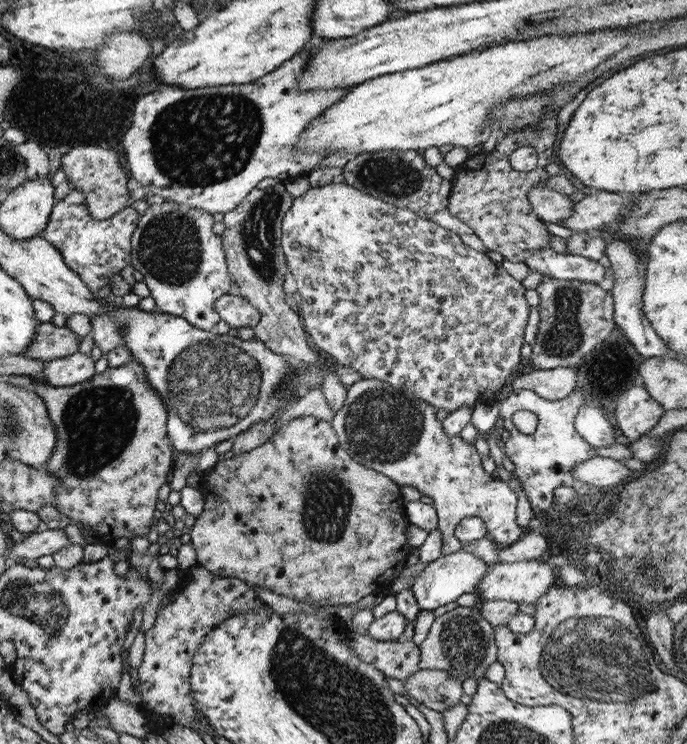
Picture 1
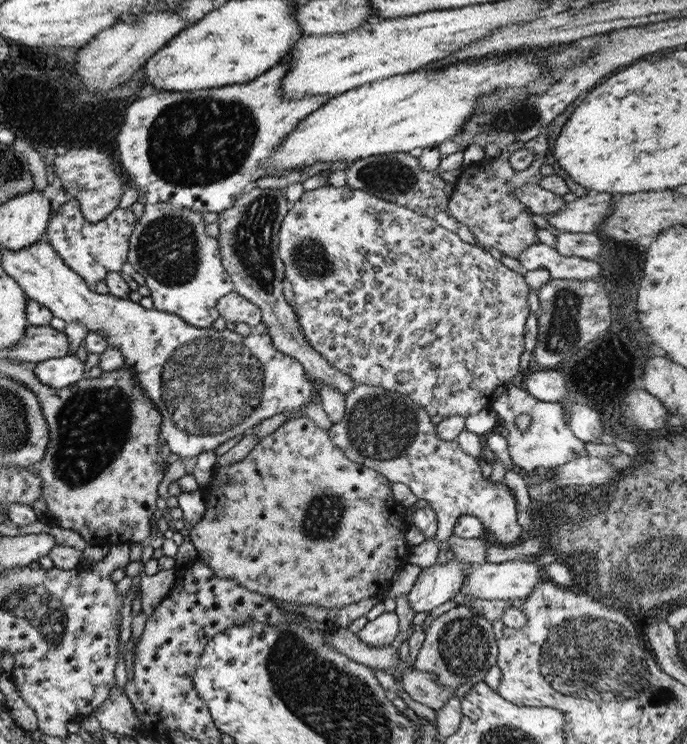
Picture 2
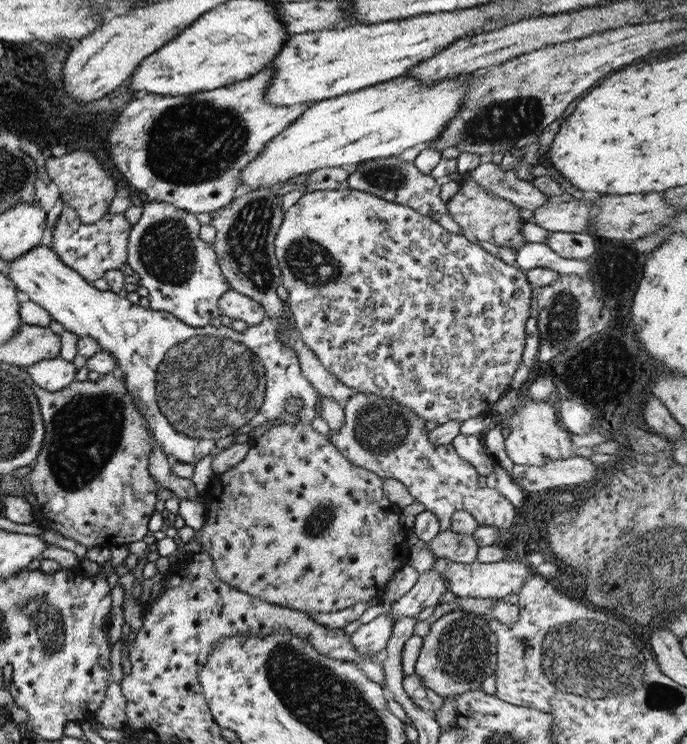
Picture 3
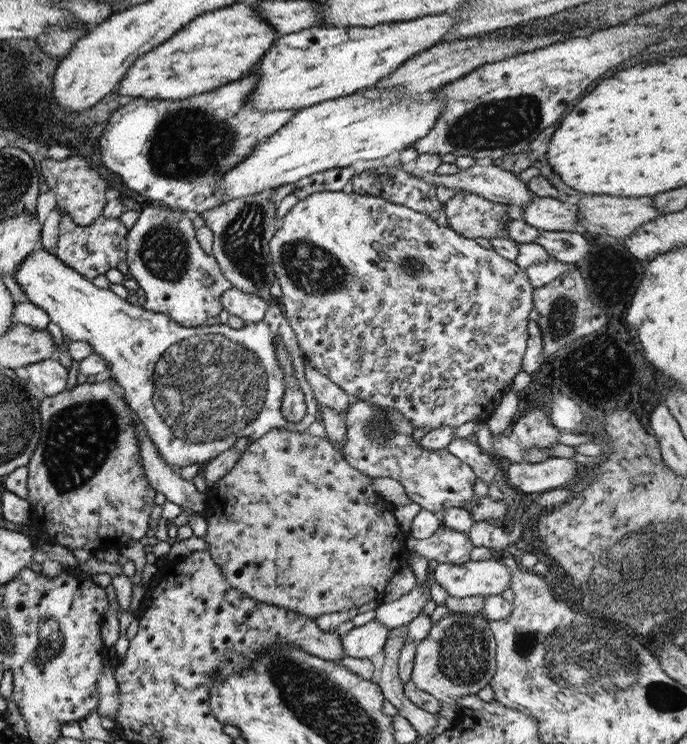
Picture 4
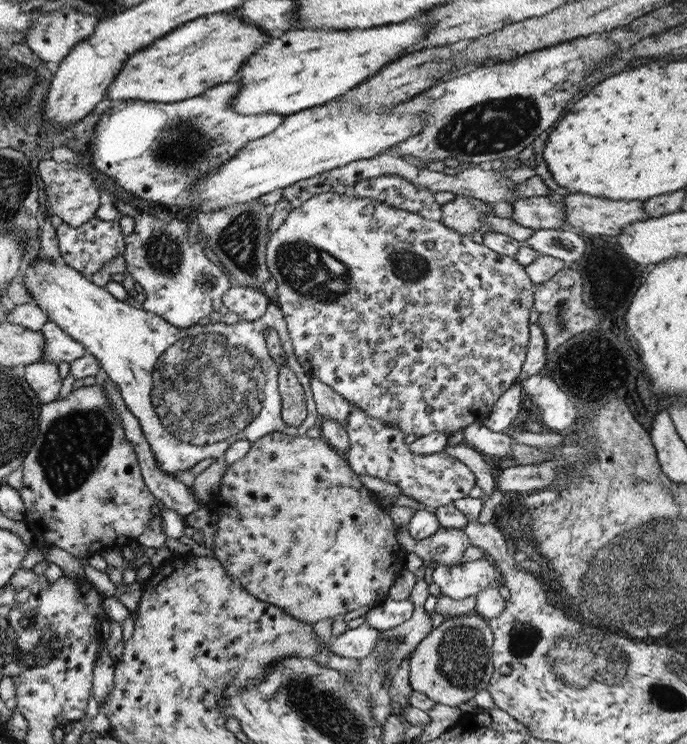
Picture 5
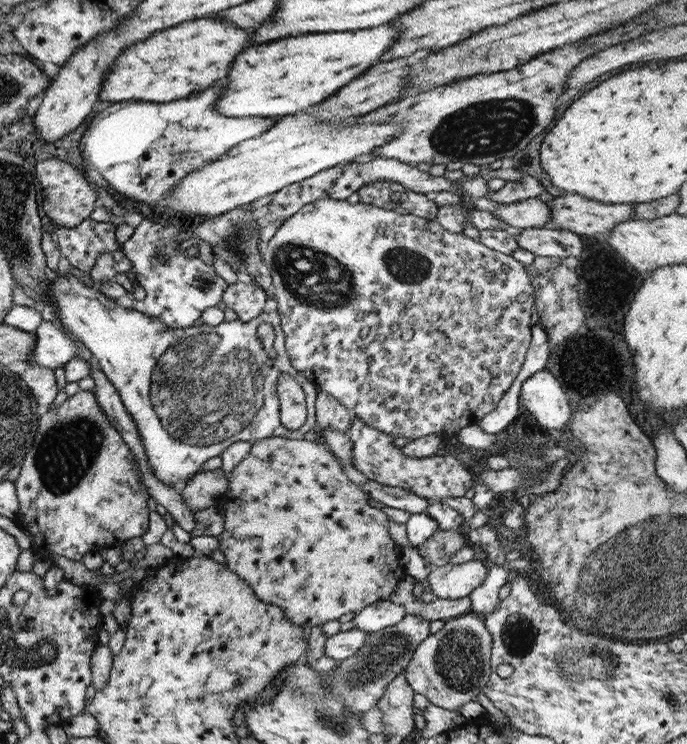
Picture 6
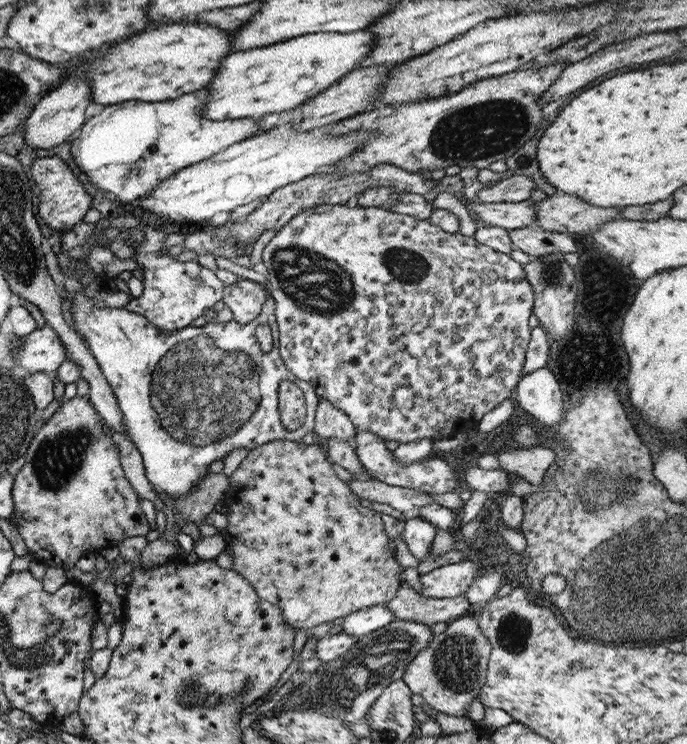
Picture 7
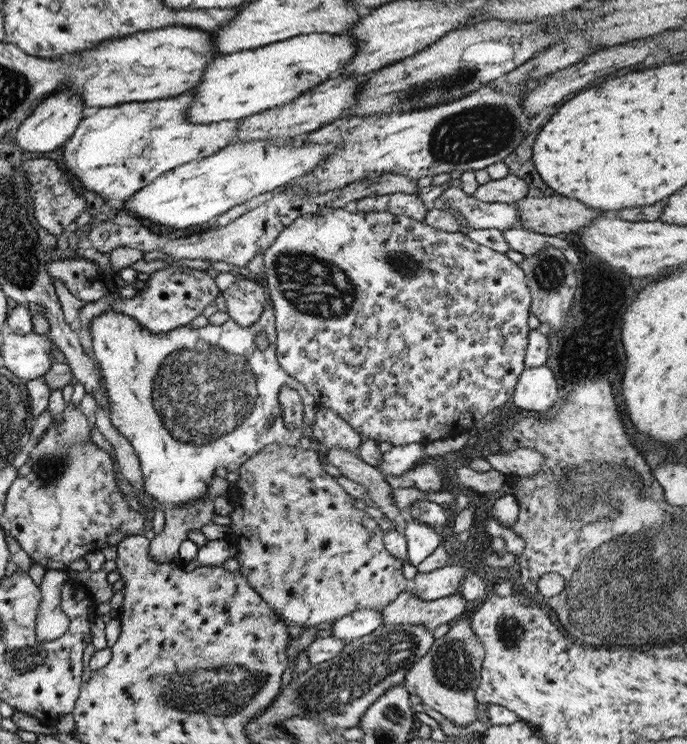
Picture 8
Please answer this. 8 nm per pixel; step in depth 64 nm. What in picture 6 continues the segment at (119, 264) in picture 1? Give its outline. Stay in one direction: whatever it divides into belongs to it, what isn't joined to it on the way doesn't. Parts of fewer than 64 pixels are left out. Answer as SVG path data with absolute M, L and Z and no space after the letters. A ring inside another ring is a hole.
M87 218L77 226L58 226L53 233L57 249L73 268L89 273L97 257L118 248L115 241L116 225L112 222L93 222Z

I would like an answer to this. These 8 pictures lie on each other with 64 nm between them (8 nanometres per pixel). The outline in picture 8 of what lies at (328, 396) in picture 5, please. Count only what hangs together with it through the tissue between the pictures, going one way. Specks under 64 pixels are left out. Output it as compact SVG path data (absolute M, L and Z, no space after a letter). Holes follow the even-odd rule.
M327 407L316 409L312 425L308 429L311 438L325 446L325 450L333 447L349 451L357 456L358 446L362 436L357 434L351 426L335 411Z

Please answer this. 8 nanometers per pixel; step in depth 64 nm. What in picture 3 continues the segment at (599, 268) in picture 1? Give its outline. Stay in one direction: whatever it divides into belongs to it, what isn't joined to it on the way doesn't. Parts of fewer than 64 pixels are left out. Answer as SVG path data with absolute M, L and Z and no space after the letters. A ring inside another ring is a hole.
M526 242L516 250L515 256L514 266L523 273L530 268L549 267L549 270L554 270L561 276L574 274L584 277L590 268L583 260L561 258L543 242Z

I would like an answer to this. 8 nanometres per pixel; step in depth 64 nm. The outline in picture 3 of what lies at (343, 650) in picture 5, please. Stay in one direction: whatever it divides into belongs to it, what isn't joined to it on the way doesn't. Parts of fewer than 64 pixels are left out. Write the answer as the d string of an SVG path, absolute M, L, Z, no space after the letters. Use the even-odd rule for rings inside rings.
M381 614L373 621L363 624L349 634L352 645L362 654L373 656L382 648L386 647L391 629L393 629L391 616Z

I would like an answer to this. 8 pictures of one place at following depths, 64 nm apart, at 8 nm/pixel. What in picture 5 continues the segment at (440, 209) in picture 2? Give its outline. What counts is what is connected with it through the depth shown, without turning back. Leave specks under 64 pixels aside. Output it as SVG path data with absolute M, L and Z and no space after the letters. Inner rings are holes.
M385 173L359 179L353 190L357 197L372 198L385 206L405 210L431 221L441 221L441 210L433 199L434 193L399 175Z

